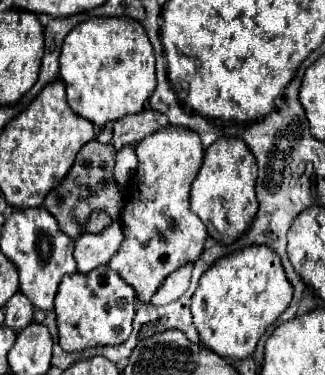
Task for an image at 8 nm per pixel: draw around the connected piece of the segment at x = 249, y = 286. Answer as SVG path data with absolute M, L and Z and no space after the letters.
M252 244L218 258L204 272L192 296L192 318L200 340L224 358L252 356L256 342L288 308L294 288L286 278L280 256L272 248Z

